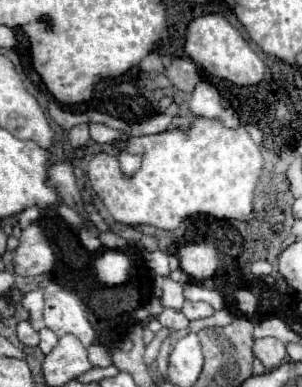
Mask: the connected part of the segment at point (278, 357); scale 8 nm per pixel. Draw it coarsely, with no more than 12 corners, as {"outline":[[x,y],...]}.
{"outline":[[274,337],[254,341],[266,369],[286,361],[286,345]]}

